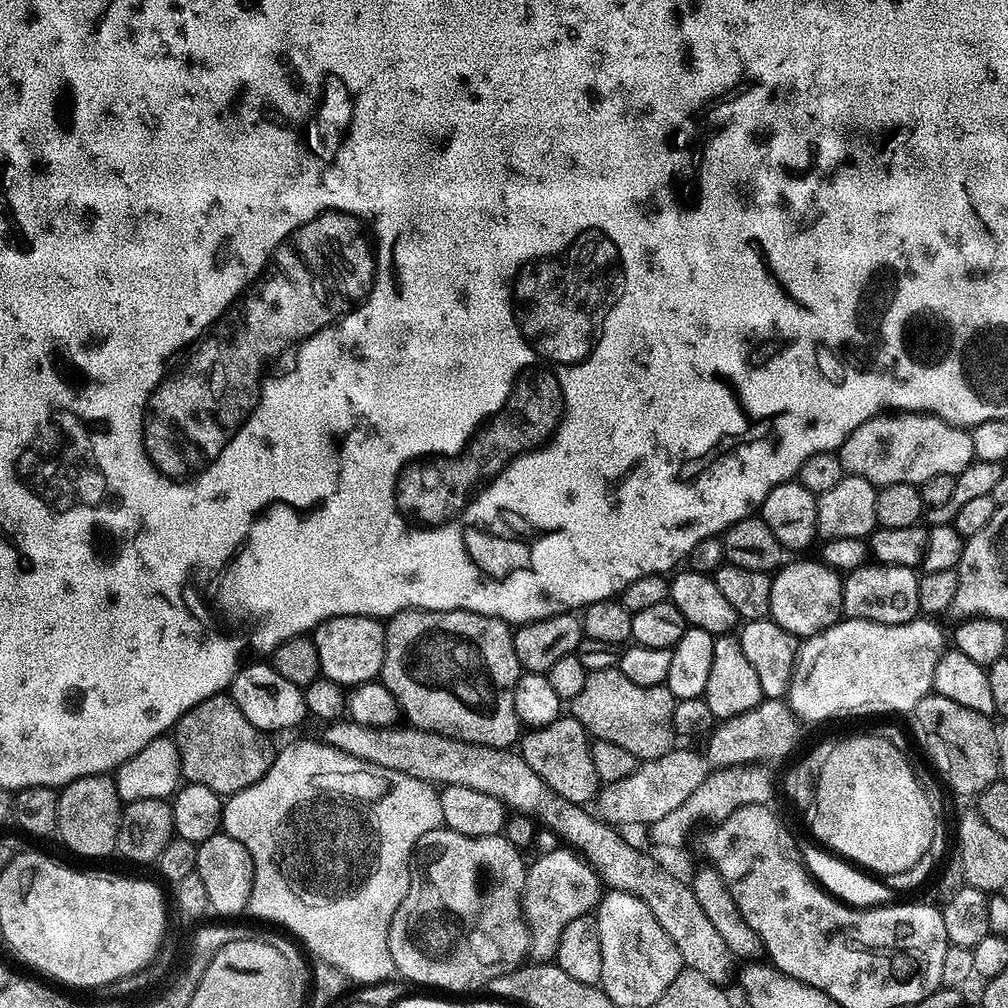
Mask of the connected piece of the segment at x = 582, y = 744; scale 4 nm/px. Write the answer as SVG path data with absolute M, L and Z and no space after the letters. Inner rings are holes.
M562 714L546 726L525 731L518 741L518 751L548 790L571 804L587 805L587 800L589 803L601 787L602 781L592 761L588 731L571 714Z

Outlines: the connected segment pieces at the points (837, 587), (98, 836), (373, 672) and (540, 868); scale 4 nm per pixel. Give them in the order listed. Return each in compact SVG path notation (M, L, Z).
M819 559L785 563L772 576L768 616L775 624L782 626L782 630L794 634L797 638L816 635L841 619L844 610L843 585L841 573Z
M111 775L83 776L58 792L56 832L72 852L80 856L108 856L116 852L122 801Z
M335 616L322 621L311 633L314 650L318 650L321 677L341 686L376 680L386 654L384 629L385 625L375 616Z
M559 847L527 865L524 915L532 938L530 956L536 962L555 961L562 930L570 926L574 918L589 915L602 895L601 877L592 869L587 859L581 858L567 847Z

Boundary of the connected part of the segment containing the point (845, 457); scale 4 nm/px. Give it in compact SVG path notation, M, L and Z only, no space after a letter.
M896 412L881 414L862 422L838 455L845 473L861 476L872 484L915 484L919 486L934 474L957 476L974 459L974 442L969 429L951 424L930 412Z

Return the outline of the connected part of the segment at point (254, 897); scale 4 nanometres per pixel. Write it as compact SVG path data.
M304 740L301 744L292 744L289 748L282 749L281 752L279 749L273 755L270 770L266 770L263 778L227 797L223 805L223 831L238 842L242 842L246 850L250 850L250 858L254 862L254 886L250 890L247 911L253 912L260 920L281 924L285 928L281 929L295 937L309 953L312 951L316 960L325 960L330 962L330 966L338 966L338 970L342 970L342 974L346 974L349 981L360 986L387 981L396 972L394 962L390 958L388 931L398 906L402 906L402 898L406 898L406 890L410 890L414 853L417 851L422 834L441 827L444 822L439 791L425 780L410 778L410 774L402 774L398 770L386 770L386 766L374 766L370 762L362 762L362 758L354 758L323 742L315 744L312 740Z

